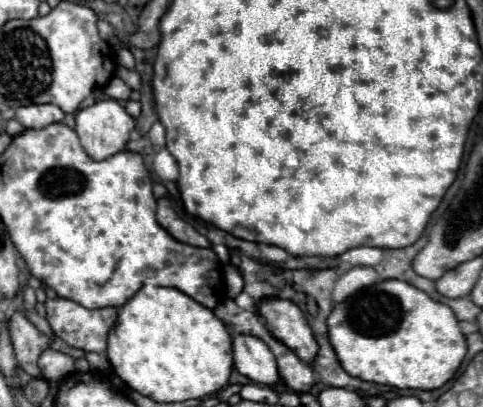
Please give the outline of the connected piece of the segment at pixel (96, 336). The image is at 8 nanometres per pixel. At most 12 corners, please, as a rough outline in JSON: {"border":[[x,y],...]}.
{"border":[[46,302],[46,320],[68,346],[106,350],[116,308]]}

